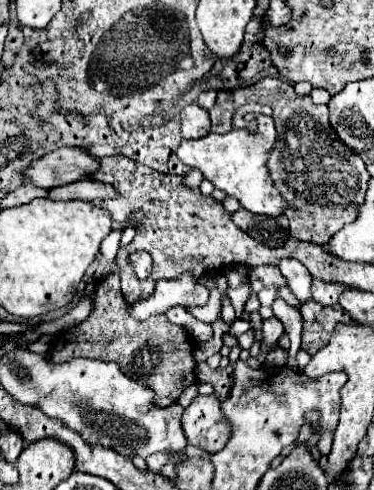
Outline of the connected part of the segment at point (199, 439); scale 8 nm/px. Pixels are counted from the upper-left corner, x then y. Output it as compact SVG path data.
M198 395L182 415L182 429L190 445L208 453L220 451L232 437L232 425L224 419L216 395Z

